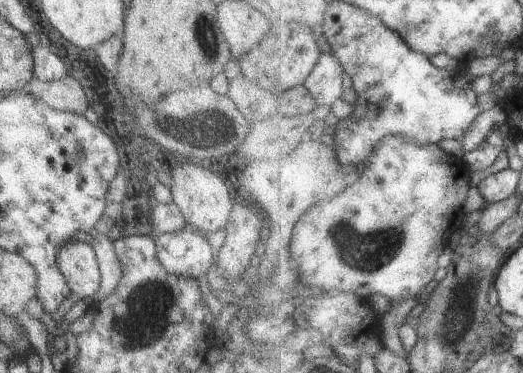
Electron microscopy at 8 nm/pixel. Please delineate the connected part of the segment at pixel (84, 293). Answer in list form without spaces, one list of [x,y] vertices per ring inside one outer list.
[[[65,241],[57,248],[55,267],[67,287],[80,298],[90,298],[100,284],[96,259],[87,241]]]

